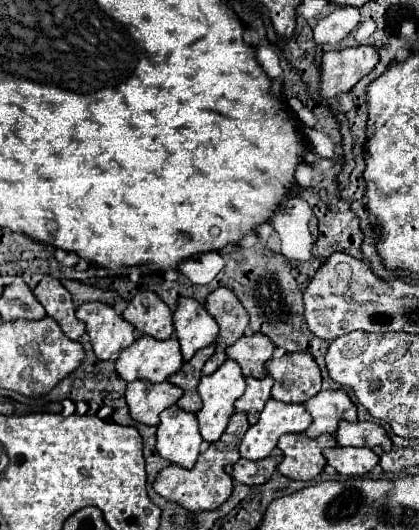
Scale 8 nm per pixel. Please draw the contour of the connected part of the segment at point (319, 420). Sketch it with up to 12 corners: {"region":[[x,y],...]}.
{"region":[[342,389],[306,401],[310,439],[336,433],[340,419],[356,421],[356,407]]}

